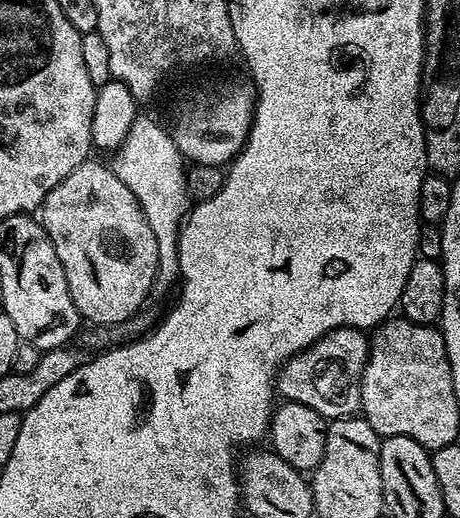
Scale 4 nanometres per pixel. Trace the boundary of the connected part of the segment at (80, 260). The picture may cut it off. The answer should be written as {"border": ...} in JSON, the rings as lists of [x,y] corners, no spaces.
{"border":[[[89,160],[84,165],[74,168],[74,172],[70,172],[70,176],[66,176],[66,180],[62,180],[62,184],[58,184],[46,196],[43,206],[38,211],[39,221],[44,224],[44,231],[50,236],[50,240],[54,244],[54,252],[58,252],[58,260],[62,260],[62,268],[66,268],[66,282],[70,284],[70,296],[74,300],[74,304],[78,308],[81,319],[97,322],[100,326],[116,326],[135,318],[141,313],[140,305],[144,301],[149,301],[152,285],[156,279],[156,269],[158,268],[158,240],[154,236],[154,232],[150,228],[150,224],[144,215],[144,209],[140,207],[140,201],[134,196],[134,192],[130,192],[130,188],[126,188],[126,184],[122,184],[122,180],[118,180],[118,176],[113,172],[111,165],[95,160]]]}

